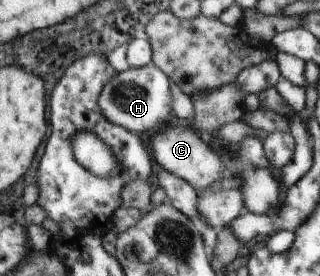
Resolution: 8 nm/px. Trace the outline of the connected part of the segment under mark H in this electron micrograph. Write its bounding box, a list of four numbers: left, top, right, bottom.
[98,63,171,133]

